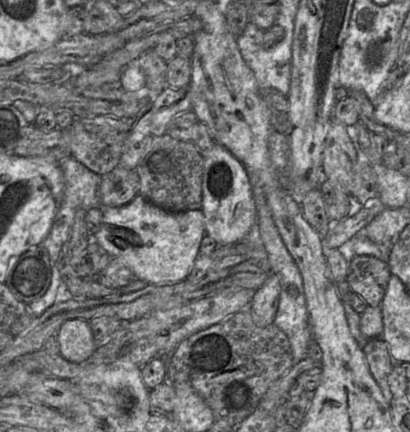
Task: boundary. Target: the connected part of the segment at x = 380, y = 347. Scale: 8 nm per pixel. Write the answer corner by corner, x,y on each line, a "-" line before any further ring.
381,338
368,339
362,346
368,368
379,385
385,399
392,400
389,392
388,378
394,366
388,344

